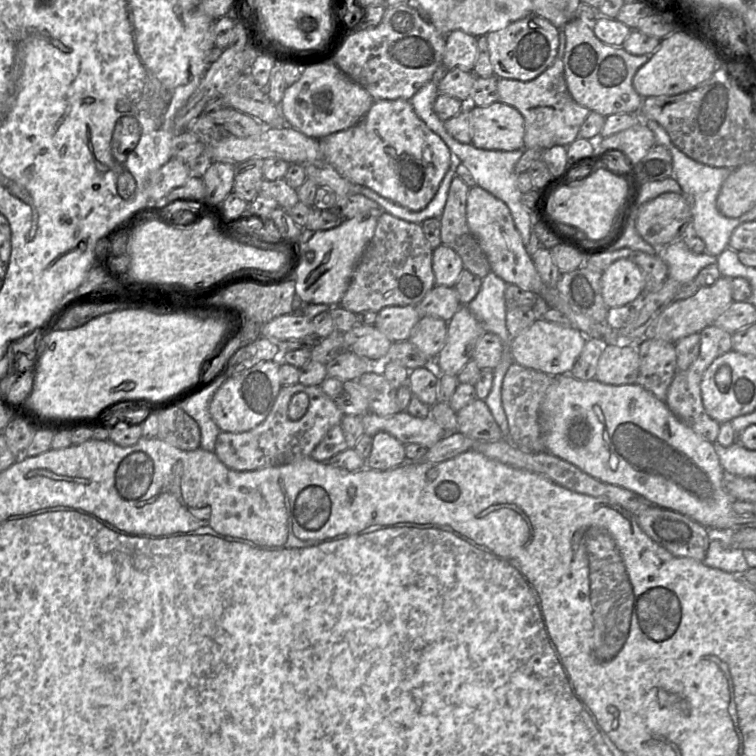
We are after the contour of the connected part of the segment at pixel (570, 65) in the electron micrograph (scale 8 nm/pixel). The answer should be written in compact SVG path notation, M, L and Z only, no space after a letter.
M574 18L562 28L566 47L563 56L564 78L572 98L581 106L604 117L618 113L638 113L643 98L633 88L633 77L653 53L632 55L622 47L600 41L591 24Z

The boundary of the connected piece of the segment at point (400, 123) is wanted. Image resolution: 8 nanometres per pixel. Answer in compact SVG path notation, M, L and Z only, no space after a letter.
M403 98L387 100L374 100L368 112L364 115L364 117L358 121L354 126L339 131L328 136L325 136L319 139L320 150L322 152L323 159L329 163L343 178L348 180L349 182L367 187L380 196L404 207L411 211L420 211L423 210L433 199L435 196L439 185L444 178L446 172L449 170L450 166L454 163L454 155L449 149L449 147L445 144L445 142L431 131L427 125L416 115L411 103L409 100L405 100Z

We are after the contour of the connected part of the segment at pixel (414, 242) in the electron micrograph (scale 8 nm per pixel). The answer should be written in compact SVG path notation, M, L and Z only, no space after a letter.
M382 212L371 241L357 263L339 306L352 312L378 313L388 306L416 306L436 285L432 270L433 249L421 224L411 223Z

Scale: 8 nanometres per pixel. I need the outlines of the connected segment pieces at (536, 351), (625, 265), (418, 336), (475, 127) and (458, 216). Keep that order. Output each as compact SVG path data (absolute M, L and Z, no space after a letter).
M538 316L524 331L512 338L511 353L515 363L551 376L570 374L581 355L587 337L575 327L563 327Z
M618 259L602 272L601 293L608 308L637 304L644 287L641 269L628 259Z
M421 317L412 328L408 341L430 360L436 360L446 343L447 323L439 317Z
M495 102L486 107L468 105L472 144L480 149L524 149L525 121L514 107Z
M454 176L440 217L441 242L460 256L465 269L483 279L491 270L484 252L467 225L468 191L467 184L459 176Z

